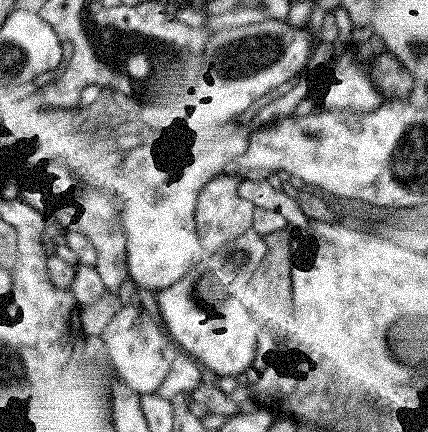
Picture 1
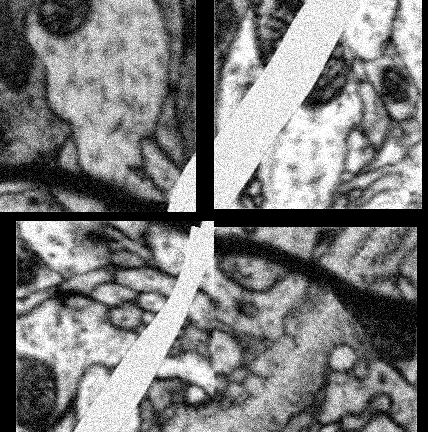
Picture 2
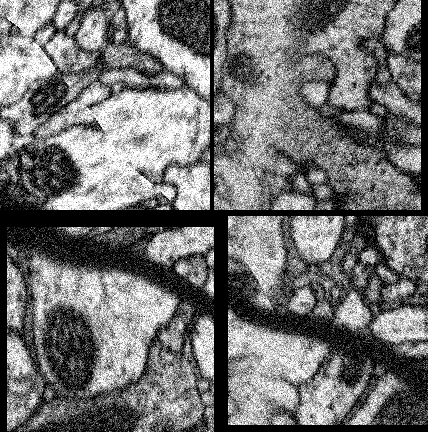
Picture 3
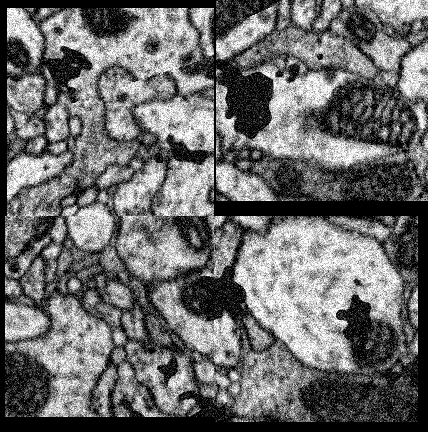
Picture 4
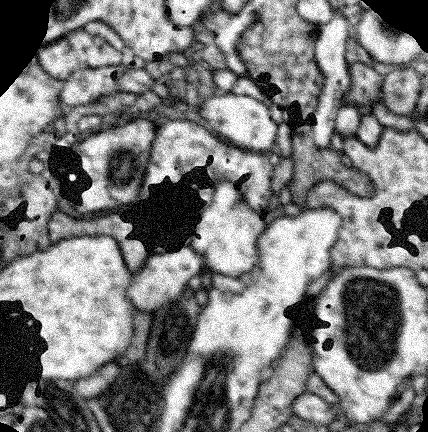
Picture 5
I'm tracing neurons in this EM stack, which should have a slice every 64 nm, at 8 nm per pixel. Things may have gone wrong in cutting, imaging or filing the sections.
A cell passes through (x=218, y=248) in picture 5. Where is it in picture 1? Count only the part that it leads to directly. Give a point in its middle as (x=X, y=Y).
(x=222, y=216)

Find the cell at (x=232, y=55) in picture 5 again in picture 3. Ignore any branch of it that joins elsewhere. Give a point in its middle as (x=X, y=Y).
(x=387, y=276)

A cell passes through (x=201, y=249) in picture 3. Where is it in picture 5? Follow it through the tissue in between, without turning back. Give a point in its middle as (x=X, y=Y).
(x=158, y=277)

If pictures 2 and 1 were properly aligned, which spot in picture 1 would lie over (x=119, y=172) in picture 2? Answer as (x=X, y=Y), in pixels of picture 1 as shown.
(x=316, y=283)

